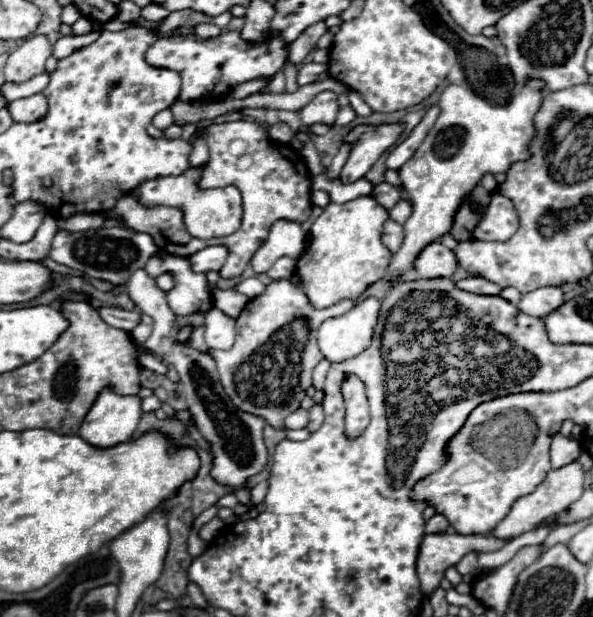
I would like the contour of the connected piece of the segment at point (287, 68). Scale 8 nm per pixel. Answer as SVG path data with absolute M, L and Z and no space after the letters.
M285 63L283 73L285 73L285 79L287 79L287 91L289 93L297 91L299 89L299 85L297 85L297 67L291 65L291 63Z

